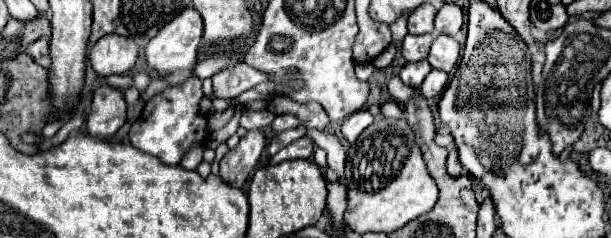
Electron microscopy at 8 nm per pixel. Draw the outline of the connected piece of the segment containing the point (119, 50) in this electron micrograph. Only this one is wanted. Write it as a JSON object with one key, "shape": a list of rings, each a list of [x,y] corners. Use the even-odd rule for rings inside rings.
{"shape":[[[102,36],[90,50],[90,64],[96,74],[124,74],[136,64],[138,48],[126,36]]]}

